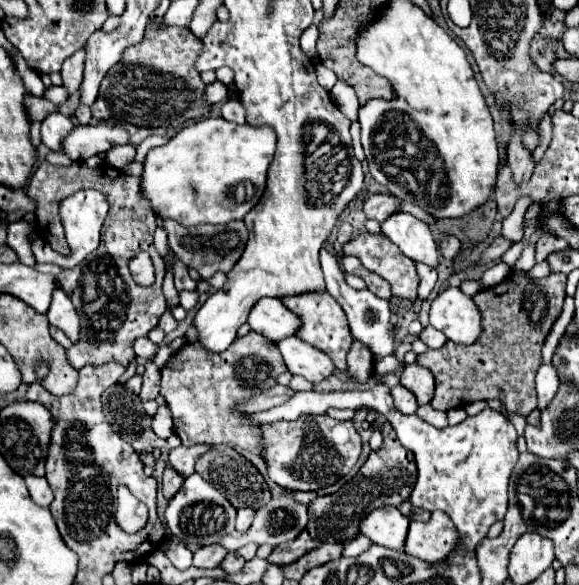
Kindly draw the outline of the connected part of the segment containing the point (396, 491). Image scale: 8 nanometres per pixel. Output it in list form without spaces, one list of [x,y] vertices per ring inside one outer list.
[[[388,422],[382,426],[382,436],[384,436],[384,442],[382,442],[380,450],[370,452],[364,466],[358,470],[358,474],[346,486],[342,486],[338,492],[334,492],[330,496],[316,498],[308,506],[310,520],[308,520],[306,530],[296,540],[292,540],[288,544],[280,544],[268,556],[270,564],[286,566],[290,562],[296,562],[306,552],[318,548],[324,542],[348,542],[354,536],[358,536],[360,520],[366,518],[372,510],[376,510],[380,506],[396,506],[402,510],[402,504],[408,504],[408,498],[410,498],[410,492],[414,486],[412,480],[416,480],[414,456],[410,450],[402,448],[398,438],[394,436],[394,428]]]

